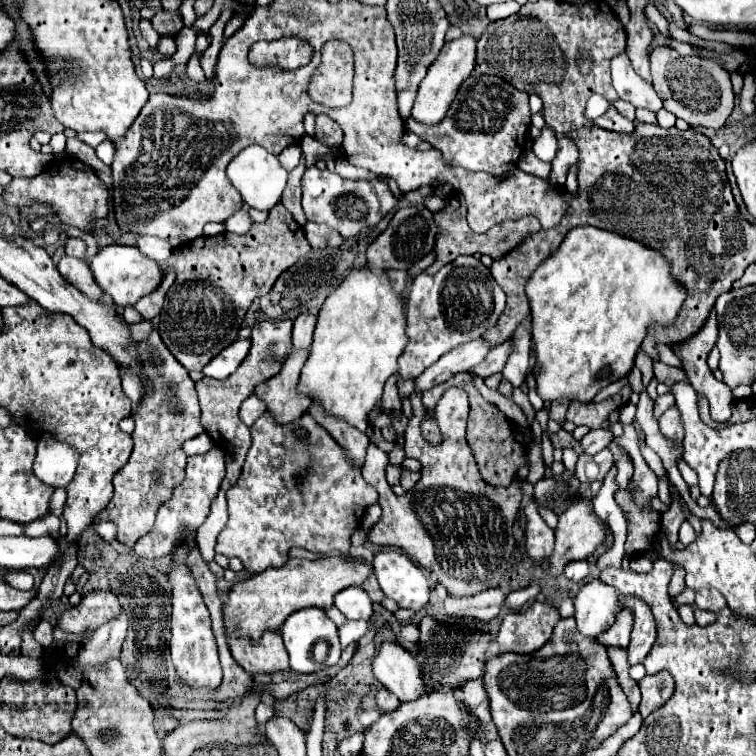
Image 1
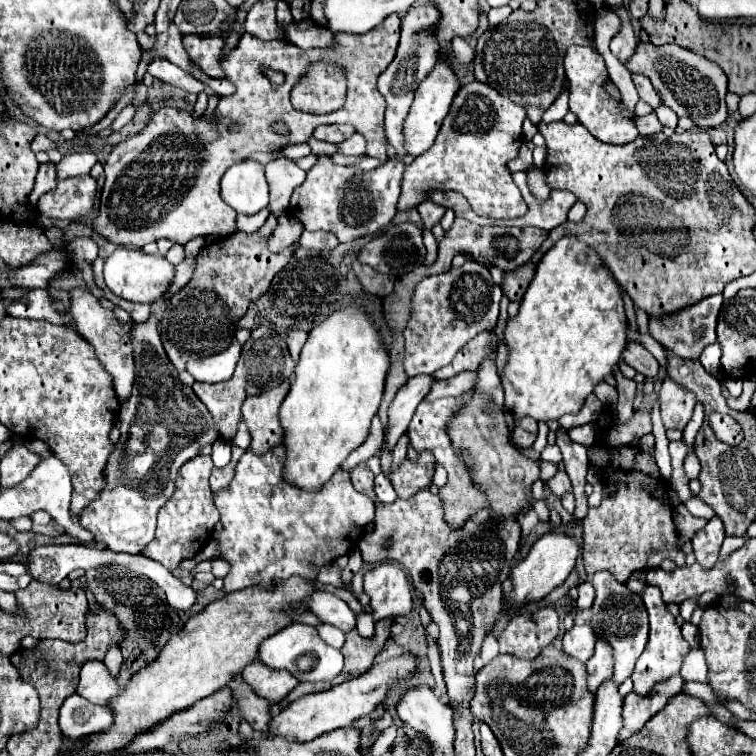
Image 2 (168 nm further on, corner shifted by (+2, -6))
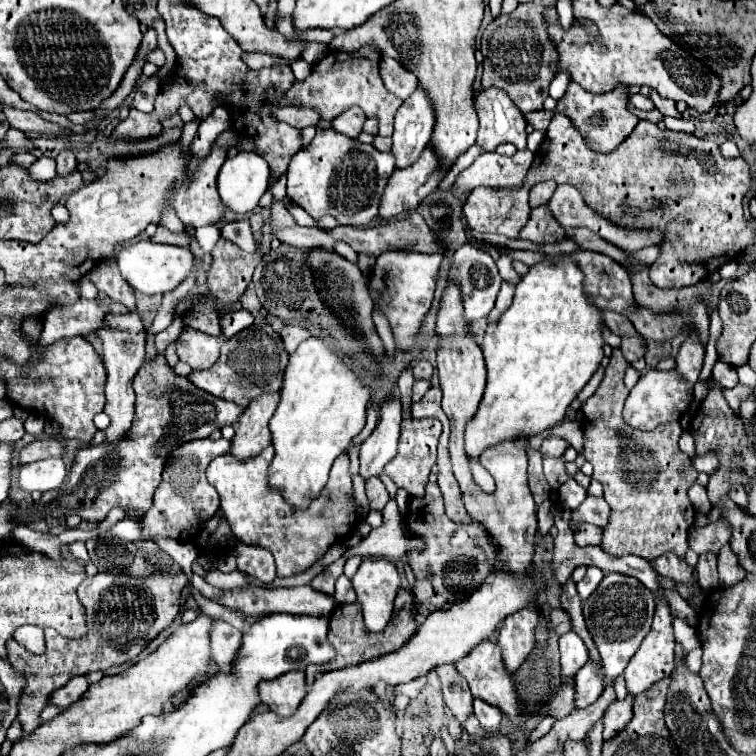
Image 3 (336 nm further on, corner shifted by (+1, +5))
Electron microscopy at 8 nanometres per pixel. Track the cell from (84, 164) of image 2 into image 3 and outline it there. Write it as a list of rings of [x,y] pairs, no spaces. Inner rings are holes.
[[[42,156],[32,166],[28,166],[28,172],[30,176],[34,176],[34,180],[40,180],[40,182],[52,180],[56,178],[56,162],[48,156]]]

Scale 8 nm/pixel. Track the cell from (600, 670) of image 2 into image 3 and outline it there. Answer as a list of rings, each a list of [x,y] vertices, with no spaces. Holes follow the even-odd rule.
[[[586,662],[584,668],[576,674],[574,680],[574,690],[576,690],[576,704],[574,708],[586,708],[588,704],[592,704],[604,690],[604,678],[600,674],[596,674],[594,664]]]

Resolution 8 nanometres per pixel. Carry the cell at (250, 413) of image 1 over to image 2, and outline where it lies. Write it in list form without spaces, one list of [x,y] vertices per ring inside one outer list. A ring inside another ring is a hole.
[[[241,419],[241,423],[239,423],[239,431],[237,431],[237,435],[235,435],[233,443],[235,443],[235,445],[239,445],[241,449],[249,449],[251,435],[249,435],[249,429],[245,427],[245,421],[243,421],[243,419]]]

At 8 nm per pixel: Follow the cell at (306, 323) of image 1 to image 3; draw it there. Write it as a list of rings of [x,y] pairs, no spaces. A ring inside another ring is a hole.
[[[288,324],[282,328],[282,342],[288,354],[292,354],[298,348],[298,344],[308,338],[310,338],[310,332],[298,324]]]

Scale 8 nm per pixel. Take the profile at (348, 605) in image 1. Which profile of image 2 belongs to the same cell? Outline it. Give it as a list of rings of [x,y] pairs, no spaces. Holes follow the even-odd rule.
[[[317,591],[313,593],[309,599],[307,599],[307,607],[311,613],[315,613],[323,623],[329,623],[329,625],[335,625],[343,631],[351,631],[355,629],[355,613],[353,609],[343,601],[339,599],[337,595],[333,593],[327,593],[327,591]]]

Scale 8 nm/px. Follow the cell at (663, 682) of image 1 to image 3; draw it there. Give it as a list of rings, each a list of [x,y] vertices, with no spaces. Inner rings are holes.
[[[628,696],[626,700],[616,700],[608,706],[608,710],[604,712],[604,730],[602,736],[604,740],[610,740],[612,736],[616,736],[632,718],[632,696]]]

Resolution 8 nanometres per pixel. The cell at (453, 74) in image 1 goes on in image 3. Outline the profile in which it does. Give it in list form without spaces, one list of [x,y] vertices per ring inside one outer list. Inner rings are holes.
[[[418,88],[408,100],[404,100],[394,118],[392,154],[396,158],[396,168],[408,168],[418,160],[422,148],[430,142],[432,130],[434,110],[426,92]]]

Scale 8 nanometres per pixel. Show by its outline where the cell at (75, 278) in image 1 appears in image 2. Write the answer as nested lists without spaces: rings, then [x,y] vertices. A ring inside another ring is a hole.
[[[75,287],[73,291],[69,291],[69,297],[71,297],[69,313],[77,323],[79,335],[83,335],[95,347],[97,357],[113,377],[117,399],[123,403],[131,395],[131,387],[133,387],[133,357],[131,357],[131,339],[129,339],[131,325],[121,323],[111,309],[101,307],[101,303],[87,289]]]

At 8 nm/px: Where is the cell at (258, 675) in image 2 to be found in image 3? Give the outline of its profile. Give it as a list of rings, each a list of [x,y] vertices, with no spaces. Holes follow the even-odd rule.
[[[286,672],[270,682],[262,682],[260,684],[260,698],[262,702],[278,716],[292,716],[302,698],[306,696],[308,686],[306,686],[306,678],[304,672]]]

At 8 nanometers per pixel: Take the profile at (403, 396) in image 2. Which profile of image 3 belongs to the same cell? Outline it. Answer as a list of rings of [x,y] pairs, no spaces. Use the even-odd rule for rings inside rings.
[[[398,400],[384,404],[378,428],[360,446],[360,476],[364,480],[380,476],[386,462],[390,462],[396,456],[400,422],[402,422],[402,414]]]

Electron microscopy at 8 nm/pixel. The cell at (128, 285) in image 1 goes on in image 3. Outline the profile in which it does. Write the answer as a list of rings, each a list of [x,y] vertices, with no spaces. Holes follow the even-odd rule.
[[[140,240],[136,244],[124,246],[116,256],[118,268],[122,272],[122,278],[138,292],[142,294],[164,294],[174,290],[180,282],[186,280],[186,276],[196,266],[196,256],[190,252],[190,248],[182,246],[170,246],[170,244],[156,244],[150,240]]]

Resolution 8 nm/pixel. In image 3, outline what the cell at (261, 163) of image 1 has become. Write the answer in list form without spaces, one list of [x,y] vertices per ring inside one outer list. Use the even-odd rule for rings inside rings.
[[[238,152],[236,156],[226,158],[218,172],[218,194],[232,212],[250,214],[268,190],[268,178],[270,170],[262,156]]]

